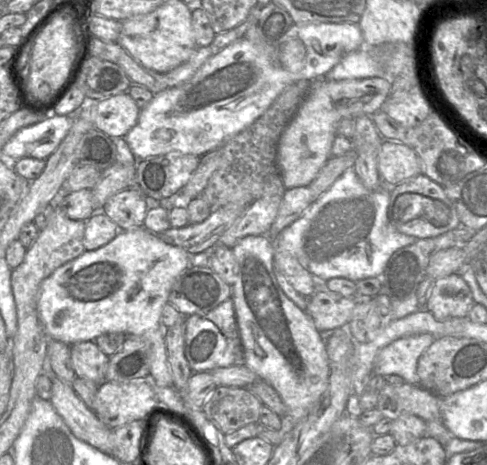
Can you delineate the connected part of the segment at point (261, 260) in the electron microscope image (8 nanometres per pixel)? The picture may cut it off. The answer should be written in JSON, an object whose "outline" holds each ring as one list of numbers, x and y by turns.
{"outline":[[269,236,244,237,231,250,237,263,232,300,244,364,280,395,287,408,286,415,281,417,285,437,311,412,328,388,325,336,279,287,274,274,274,243]]}

